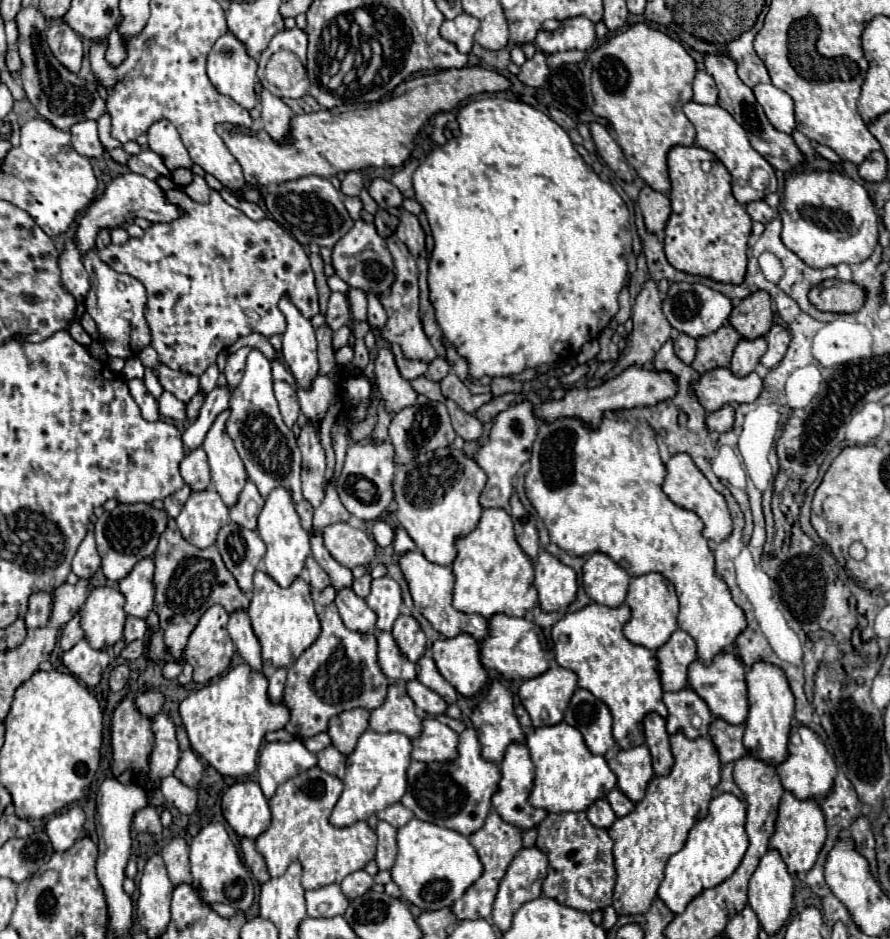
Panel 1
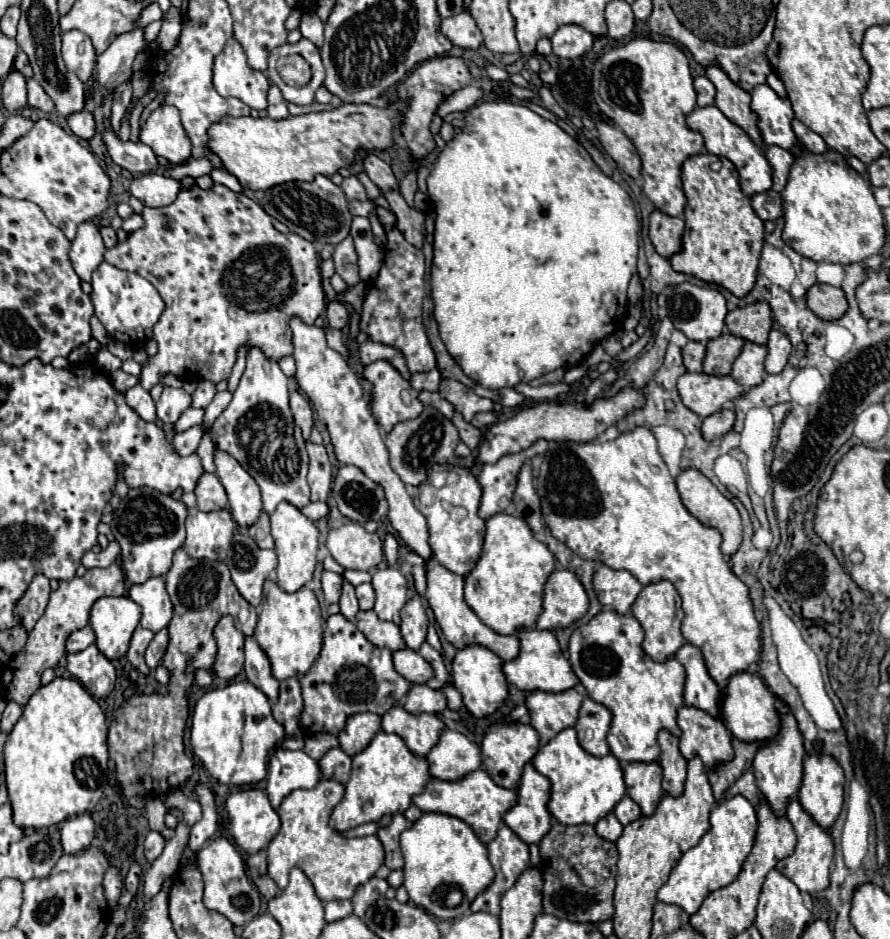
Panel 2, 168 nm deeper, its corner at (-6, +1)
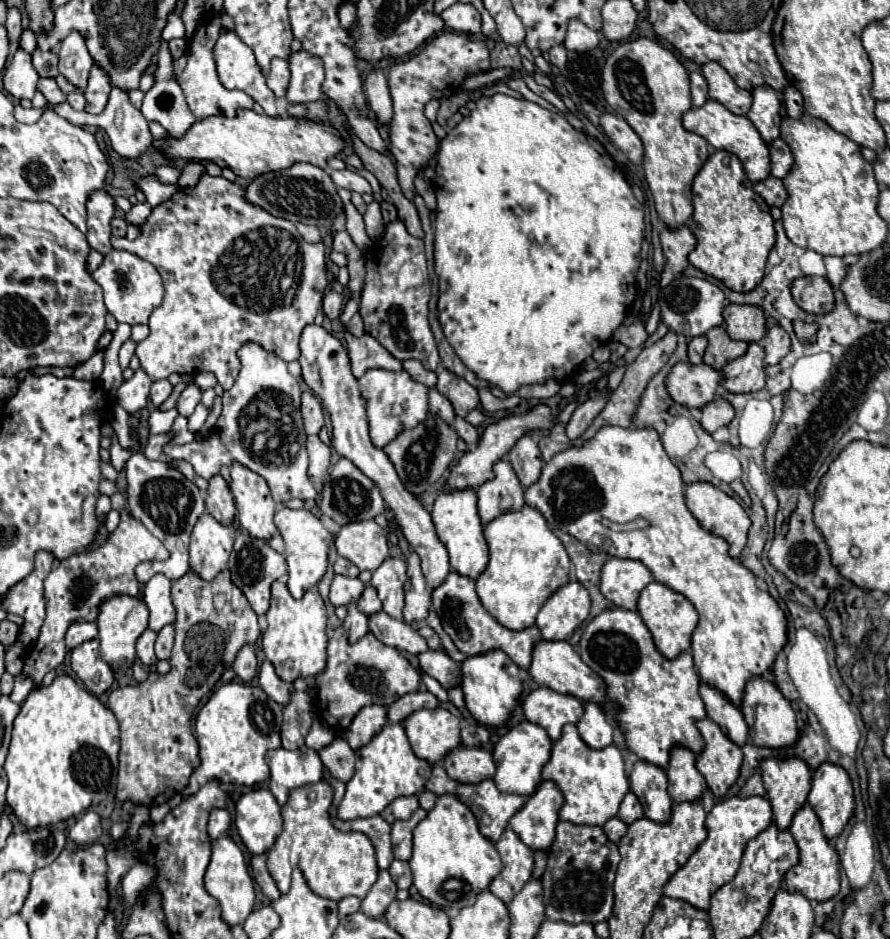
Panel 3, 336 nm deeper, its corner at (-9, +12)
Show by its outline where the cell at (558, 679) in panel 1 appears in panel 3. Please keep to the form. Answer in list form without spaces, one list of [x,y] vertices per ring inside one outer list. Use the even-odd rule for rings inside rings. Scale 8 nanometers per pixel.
[[[537,687],[523,701],[523,715],[529,723],[543,727],[551,741],[557,741],[567,723],[577,723],[581,719],[583,703],[549,687]]]

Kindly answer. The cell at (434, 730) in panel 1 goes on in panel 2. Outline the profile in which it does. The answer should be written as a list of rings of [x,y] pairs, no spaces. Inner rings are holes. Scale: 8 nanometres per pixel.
[[[444,730],[436,746],[426,754],[430,776],[440,780],[460,780],[480,768],[480,748],[456,730]]]

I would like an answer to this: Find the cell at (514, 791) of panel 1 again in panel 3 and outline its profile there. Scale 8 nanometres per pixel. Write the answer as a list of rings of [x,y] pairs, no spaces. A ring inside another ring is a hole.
[[[543,781],[539,789],[527,799],[523,809],[511,817],[509,827],[533,851],[547,851],[547,847],[551,847],[555,841],[555,827],[561,805],[561,791],[555,787],[555,783]]]

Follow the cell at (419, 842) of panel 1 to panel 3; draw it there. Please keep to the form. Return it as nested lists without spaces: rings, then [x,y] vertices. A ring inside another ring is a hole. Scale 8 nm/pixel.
[[[455,795],[437,797],[435,807],[415,827],[409,865],[413,869],[413,885],[421,897],[445,911],[473,905],[479,891],[487,889],[503,869],[495,845],[479,833],[475,815]]]

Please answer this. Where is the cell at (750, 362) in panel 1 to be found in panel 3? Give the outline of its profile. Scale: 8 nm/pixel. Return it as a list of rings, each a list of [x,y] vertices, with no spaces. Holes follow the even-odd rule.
[[[749,343],[743,357],[727,363],[721,369],[721,385],[729,393],[753,393],[765,387],[765,363],[763,347],[759,343]]]

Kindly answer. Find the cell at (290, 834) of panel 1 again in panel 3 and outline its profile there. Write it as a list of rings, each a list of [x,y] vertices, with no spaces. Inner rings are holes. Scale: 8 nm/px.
[[[327,781],[303,785],[291,791],[289,801],[283,805],[283,833],[267,853],[267,869],[275,879],[281,893],[289,891],[291,871],[299,867],[313,893],[325,899],[345,899],[355,895],[363,899],[377,879],[379,867],[375,849],[363,833],[343,833],[329,821],[329,807],[333,803],[333,789]]]

